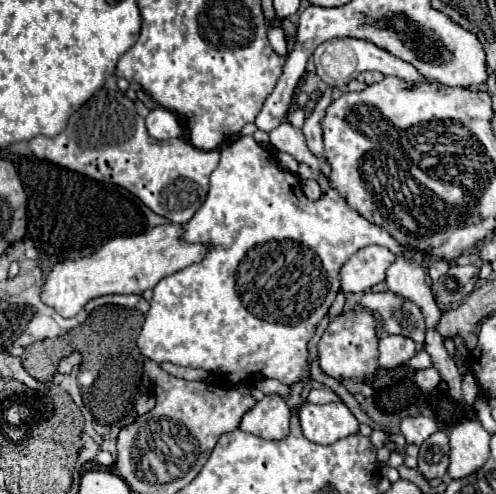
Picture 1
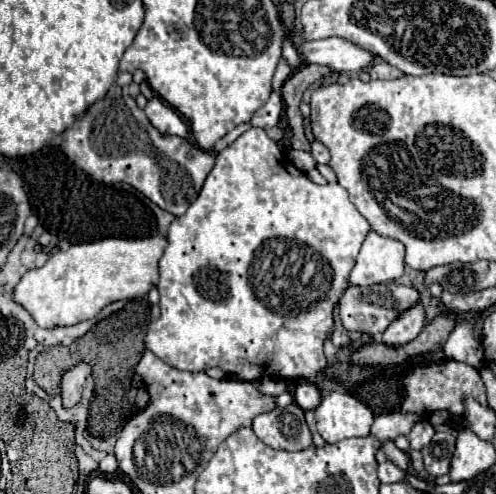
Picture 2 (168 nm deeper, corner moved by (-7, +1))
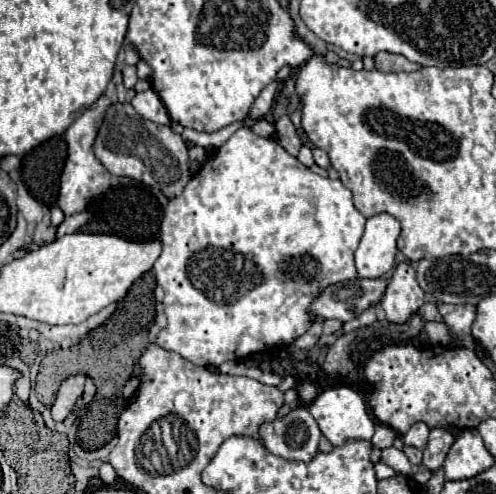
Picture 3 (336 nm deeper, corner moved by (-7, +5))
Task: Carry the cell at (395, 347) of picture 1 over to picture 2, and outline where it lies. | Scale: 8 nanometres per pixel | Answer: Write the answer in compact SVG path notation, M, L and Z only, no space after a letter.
M415 305L387 327L387 331L381 335L381 343L387 347L407 345L411 339L419 335L419 331L423 331L423 327L423 309L421 305Z

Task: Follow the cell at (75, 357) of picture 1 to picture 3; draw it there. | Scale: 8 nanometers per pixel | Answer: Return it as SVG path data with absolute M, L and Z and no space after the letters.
M83 375L69 377L69 379L65 379L65 381L61 383L59 393L57 393L57 401L55 401L53 407L51 407L51 417L53 417L53 421L63 421L63 419L71 413L75 401L77 401L77 399L81 397L81 393L83 393L83 385L85 385L85 377L83 377Z

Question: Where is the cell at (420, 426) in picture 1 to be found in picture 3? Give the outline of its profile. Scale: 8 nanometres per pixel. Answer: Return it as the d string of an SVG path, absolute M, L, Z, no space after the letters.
M425 423L411 425L411 429L403 435L403 441L405 441L405 445L423 449L427 445L427 441L429 441L429 427Z

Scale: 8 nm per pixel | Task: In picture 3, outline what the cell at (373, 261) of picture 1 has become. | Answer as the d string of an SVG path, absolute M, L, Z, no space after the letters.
M379 213L367 219L365 233L355 251L359 277L383 277L395 267L395 241L399 237L399 231L399 221L387 213Z

